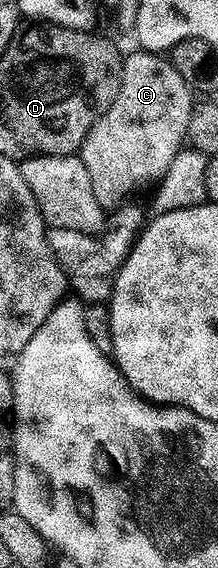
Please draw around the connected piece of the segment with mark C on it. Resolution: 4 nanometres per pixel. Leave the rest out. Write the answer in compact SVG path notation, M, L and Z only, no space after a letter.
M134 50L131 56L123 59L120 90L112 106L108 106L105 114L90 127L80 149L88 179L92 182L92 194L96 194L96 202L100 202L103 210L113 210L127 203L133 192L161 181L177 152L184 147L188 114L195 103L192 89L186 85L184 78L180 78L180 74L176 74L176 66L172 66L165 55Z

